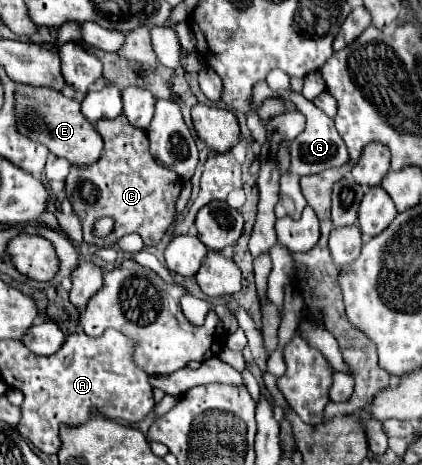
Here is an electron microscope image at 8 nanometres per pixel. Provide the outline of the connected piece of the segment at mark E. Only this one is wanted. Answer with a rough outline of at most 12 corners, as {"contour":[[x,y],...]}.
{"contour":[[18,85],[20,133],[70,165],[102,157],[80,103]]}

